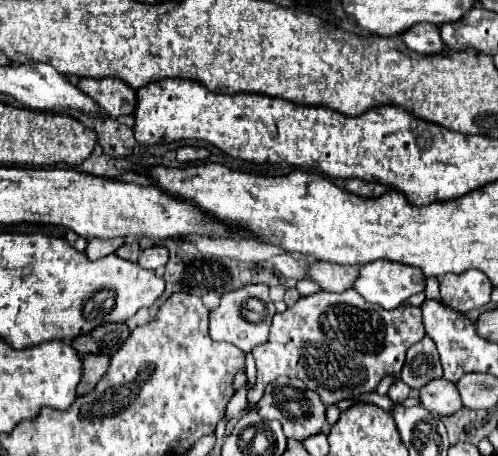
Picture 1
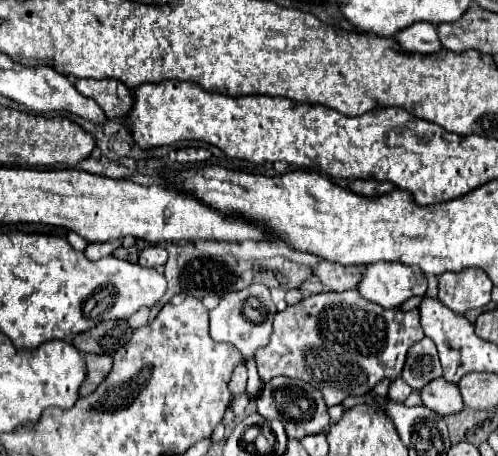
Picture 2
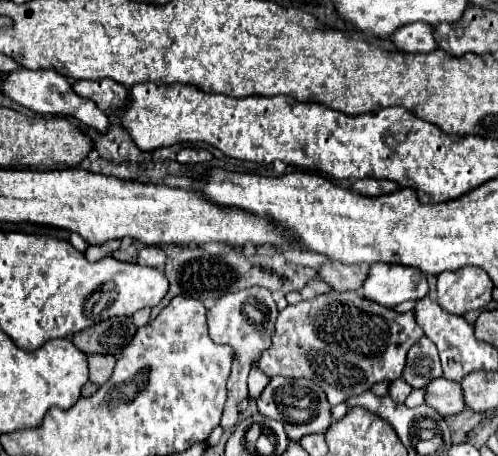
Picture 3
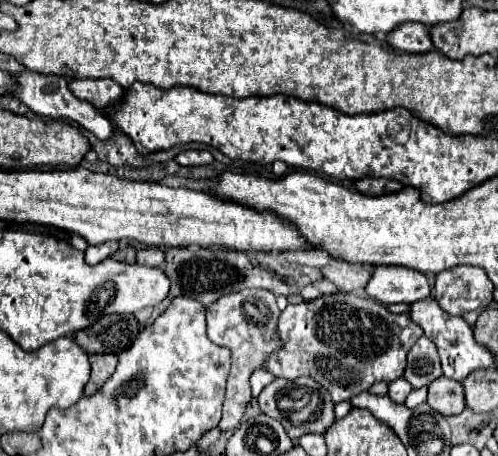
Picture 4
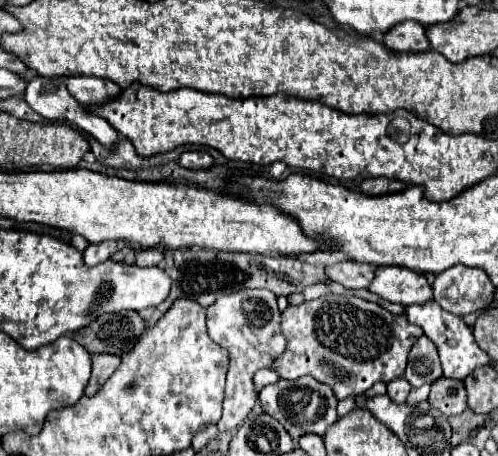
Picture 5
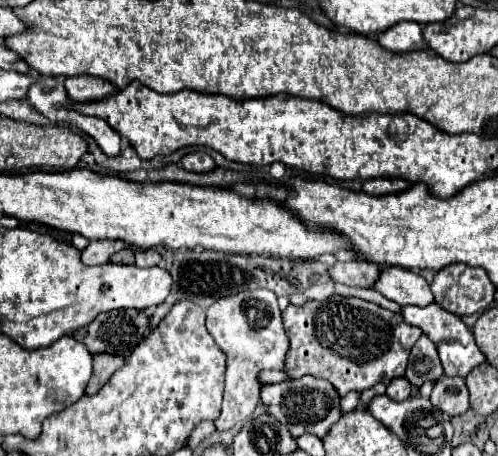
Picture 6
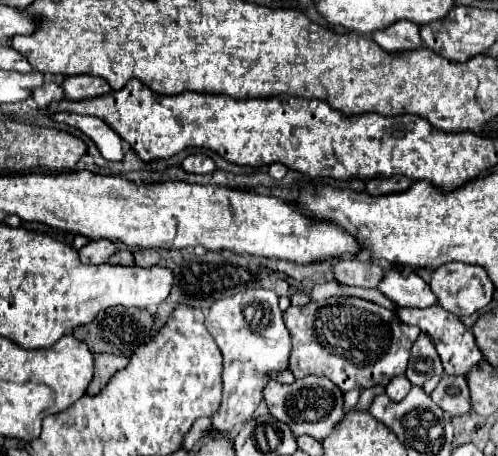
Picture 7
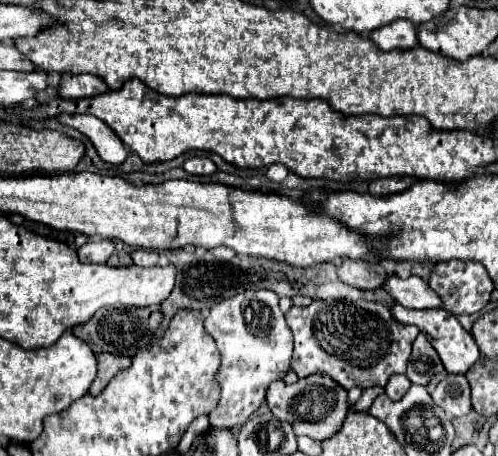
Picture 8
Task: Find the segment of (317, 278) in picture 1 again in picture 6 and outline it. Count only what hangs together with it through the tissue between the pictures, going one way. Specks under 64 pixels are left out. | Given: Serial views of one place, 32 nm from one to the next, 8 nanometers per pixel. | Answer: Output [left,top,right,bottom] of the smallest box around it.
[330,260,380,288]

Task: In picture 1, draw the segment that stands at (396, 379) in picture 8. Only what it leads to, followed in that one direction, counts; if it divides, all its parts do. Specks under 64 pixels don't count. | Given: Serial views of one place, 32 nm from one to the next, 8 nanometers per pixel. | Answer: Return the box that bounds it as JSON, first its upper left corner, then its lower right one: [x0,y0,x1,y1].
[388,378,412,404]

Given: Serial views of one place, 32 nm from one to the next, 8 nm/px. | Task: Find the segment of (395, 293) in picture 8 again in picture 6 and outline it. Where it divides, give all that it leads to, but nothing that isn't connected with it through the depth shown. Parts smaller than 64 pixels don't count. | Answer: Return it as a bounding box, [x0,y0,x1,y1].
[374,266,434,306]

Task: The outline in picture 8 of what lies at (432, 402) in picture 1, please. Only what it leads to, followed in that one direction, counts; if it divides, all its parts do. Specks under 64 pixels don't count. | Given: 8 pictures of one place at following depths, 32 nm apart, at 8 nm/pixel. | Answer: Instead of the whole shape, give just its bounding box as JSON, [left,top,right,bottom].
[432,374,472,418]

